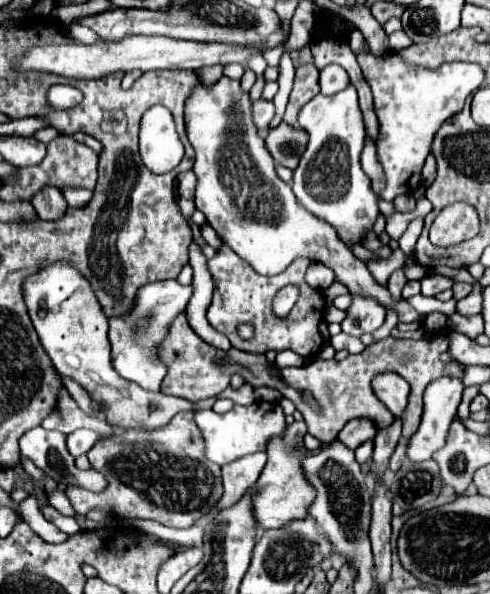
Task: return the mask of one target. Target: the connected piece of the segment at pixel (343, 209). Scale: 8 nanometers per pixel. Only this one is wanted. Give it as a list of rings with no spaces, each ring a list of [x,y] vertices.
[[[350,84],[336,96],[316,94],[308,104],[302,106],[298,124],[306,128],[310,136],[292,180],[292,190],[298,202],[308,212],[334,226],[340,240],[348,246],[364,244],[364,238],[372,230],[380,210],[376,194],[370,188],[370,178],[360,168],[360,152],[364,148],[366,132],[362,128],[362,112],[358,108],[356,88]]]

